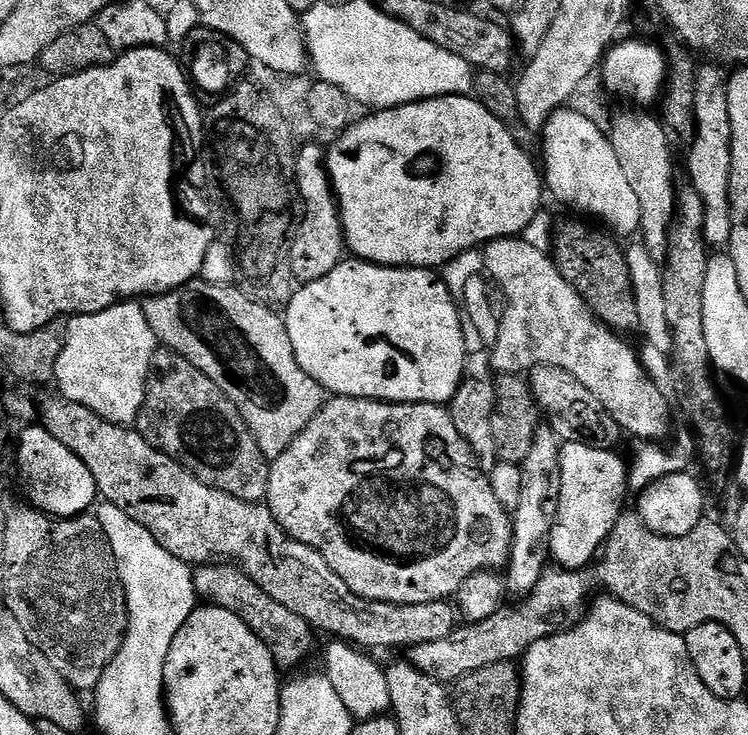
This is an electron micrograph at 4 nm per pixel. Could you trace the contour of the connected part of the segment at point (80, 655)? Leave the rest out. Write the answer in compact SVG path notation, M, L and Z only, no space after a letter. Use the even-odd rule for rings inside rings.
M13 511L8 517L8 525L6 526L6 586L2 589L2 596L8 603L7 615L16 620L18 626L22 626L22 630L26 630L26 638L30 638L30 642L34 642L34 646L38 646L38 650L42 650L42 654L46 654L50 666L54 666L54 670L58 670L58 674L62 674L62 678L66 678L73 688L77 690L83 690L83 688L95 689L96 683L99 682L106 670L106 666L110 666L110 662L114 662L114 658L120 652L124 635L128 629L128 603L126 602L124 587L120 581L120 571L116 565L114 550L95 515L85 514L71 516L65 520L57 520L44 515L43 512L27 511Z

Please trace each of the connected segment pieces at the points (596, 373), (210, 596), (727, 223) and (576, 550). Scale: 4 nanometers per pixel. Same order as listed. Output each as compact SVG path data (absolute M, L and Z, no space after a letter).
M503 236L500 240L491 240L490 243L483 245L482 251L484 253L484 271L490 277L491 283L496 284L504 291L504 296L508 299L508 309L503 309L502 319L500 321L500 334L496 339L496 343L491 345L490 352L492 352L492 364L497 368L497 373L500 374L528 374L533 368L542 366L561 367L562 370L569 371L578 378L606 408L607 413L612 419L618 422L618 426L625 433L628 432L632 436L637 436L637 441L640 442L660 442L665 438L664 435L668 432L668 427L672 424L672 408L668 405L668 400L664 397L664 392L658 385L652 381L652 376L646 369L640 365L640 360L636 357L636 352L628 344L623 344L619 340L621 337L617 335L613 329L605 326L601 321L597 320L588 308L588 303L580 297L578 290L574 290L574 286L570 286L570 282L566 282L566 278L562 278L562 274L558 270L555 259L548 252L538 250L538 246L530 246L530 242L526 242L523 238L515 236Z
M231 562L206 564L195 569L194 579L197 597L209 605L230 610L230 614L238 614L238 618L242 618L242 622L266 642L270 654L276 659L277 668L296 668L311 654L314 629L298 618L294 610L286 610L286 606L274 602L274 598L270 598L270 594L266 594L266 590L262 590L262 586L253 582L239 566Z
M701 67L696 73L694 110L698 113L698 130L687 156L691 185L702 198L704 207L704 241L720 250L732 238L732 131L728 76L723 67L712 67L716 68Z
M588 442L563 445L560 454L560 501L547 546L551 559L553 556L559 567L583 570L597 559L598 553L608 543L608 535L625 511L624 495L630 492L628 470L626 460L611 447L593 446Z

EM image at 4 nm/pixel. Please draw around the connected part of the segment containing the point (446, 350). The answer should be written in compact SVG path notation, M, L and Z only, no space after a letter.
M345 258L338 267L330 270L330 274L326 274L326 278L318 278L318 282L310 282L309 284L297 287L292 293L292 299L286 305L283 317L286 330L290 334L290 346L294 346L294 354L298 358L298 366L302 366L302 370L306 370L306 374L310 374L310 378L314 378L314 382L321 384L325 393L332 396L349 396L359 400L380 400L383 404L438 404L444 406L452 401L454 394L466 379L466 373L464 373L464 326L466 330L466 324L462 319L462 312L458 307L457 297L452 295L452 291L446 287L443 279L435 271L426 268L386 268L383 264L370 264L368 261L359 258Z

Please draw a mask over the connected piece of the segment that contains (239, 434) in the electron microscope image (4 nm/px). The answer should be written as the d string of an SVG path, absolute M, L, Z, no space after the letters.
M157 351L152 359L152 371L148 378L148 392L144 395L144 405L140 408L140 416L136 419L135 429L150 442L159 452L170 458L179 460L184 467L190 469L198 479L209 484L211 488L222 490L239 500L260 502L268 495L268 470L270 462L258 450L258 442L254 442L254 434L246 426L242 414L226 398L226 394L198 366L186 362L177 352Z

